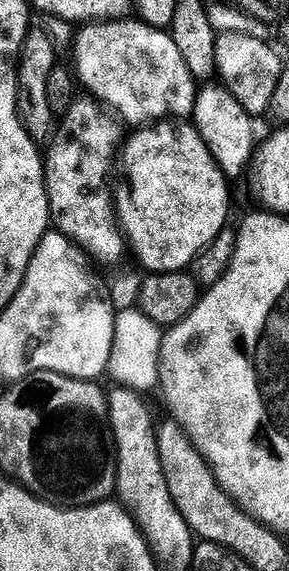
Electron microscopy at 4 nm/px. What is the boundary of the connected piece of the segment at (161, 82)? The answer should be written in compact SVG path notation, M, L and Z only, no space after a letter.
M93 20L81 25L72 42L72 62L79 85L84 86L104 106L120 114L119 121L133 122L133 127L155 124L161 120L184 120L196 109L197 79L192 77L186 60L167 29L156 29L141 20Z

